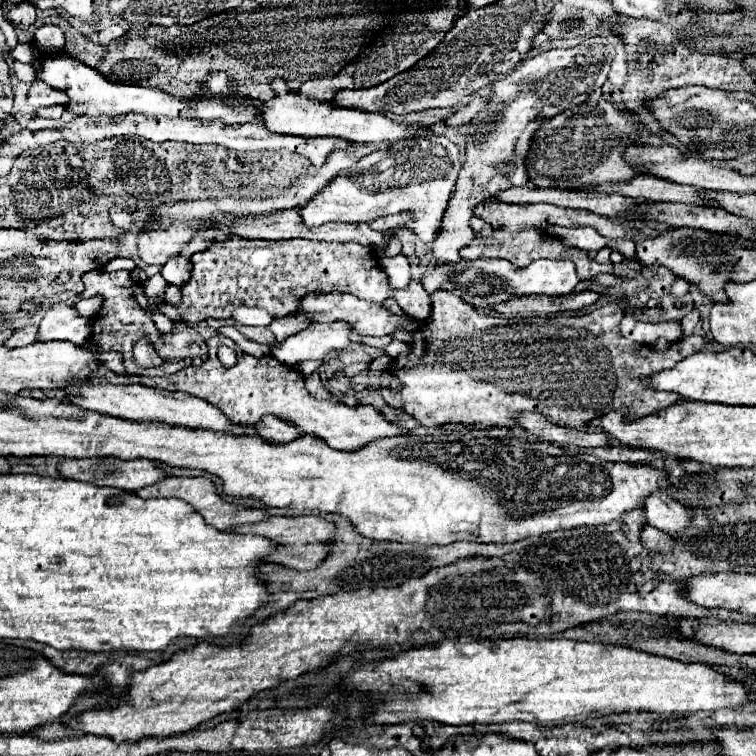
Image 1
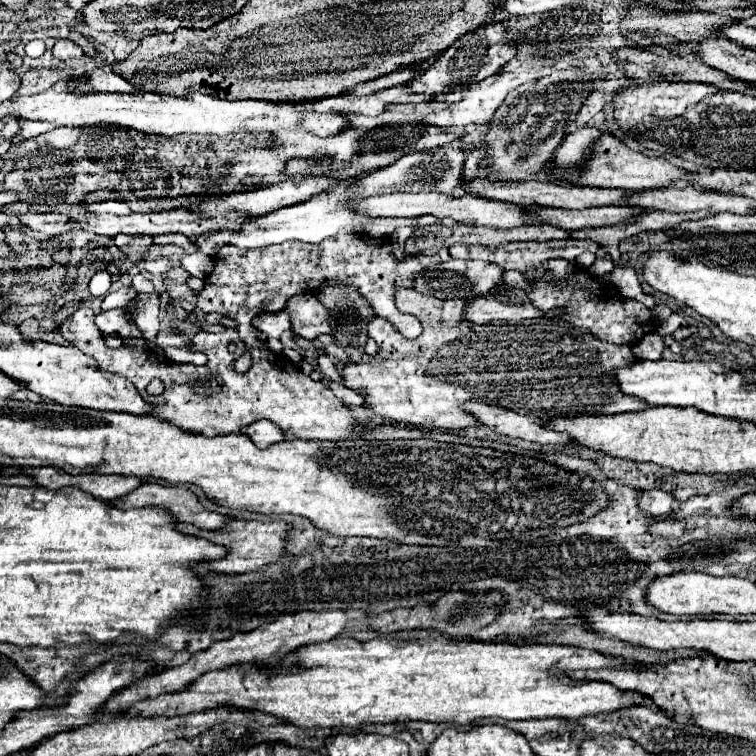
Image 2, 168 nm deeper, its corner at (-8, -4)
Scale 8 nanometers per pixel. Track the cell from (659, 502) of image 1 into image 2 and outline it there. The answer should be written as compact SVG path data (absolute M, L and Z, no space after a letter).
M643 490L639 496L639 508L649 516L671 514L673 496L663 490Z

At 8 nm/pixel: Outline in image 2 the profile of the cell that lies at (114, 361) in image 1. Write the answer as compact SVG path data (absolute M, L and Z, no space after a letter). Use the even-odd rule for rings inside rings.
M81 306L67 322L59 324L59 334L87 356L93 356L107 372L121 374L131 380L143 400L153 406L151 416L191 434L239 434L243 426L249 426L261 418L271 420L287 438L341 440L355 438L359 432L353 430L355 420L351 410L347 410L335 398L329 386L323 382L313 382L283 354L277 354L269 348L255 348L251 350L251 370L247 374L237 374L233 370L233 360L247 348L239 334L231 328L219 334L197 332L195 338L187 344L191 352L203 352L207 356L207 364L203 366L175 364L171 360L159 358L153 348L107 348L99 328L95 326L95 312L87 306ZM229 342L237 344L235 352L227 350ZM153 378L161 378L165 382L165 392L161 396L149 396L145 390Z

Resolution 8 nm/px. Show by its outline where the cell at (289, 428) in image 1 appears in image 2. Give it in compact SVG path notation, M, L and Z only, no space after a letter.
M257 420L255 424L241 428L241 432L249 436L257 448L269 448L271 444L285 440L285 434L269 420Z

